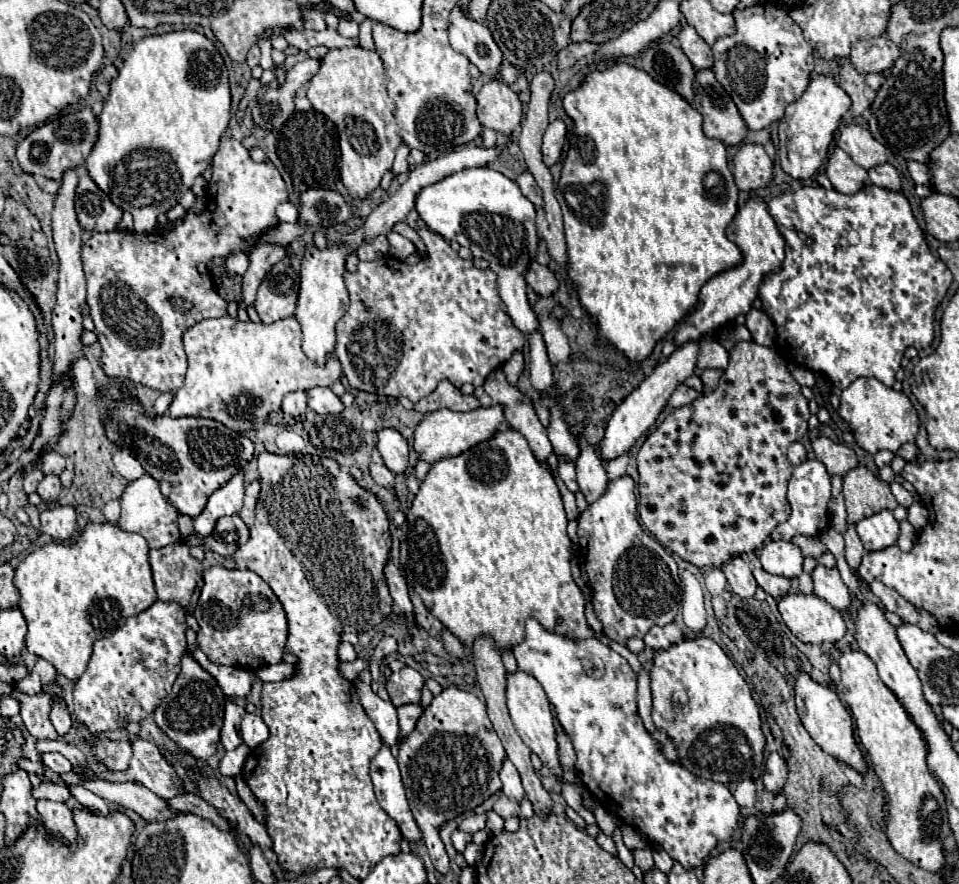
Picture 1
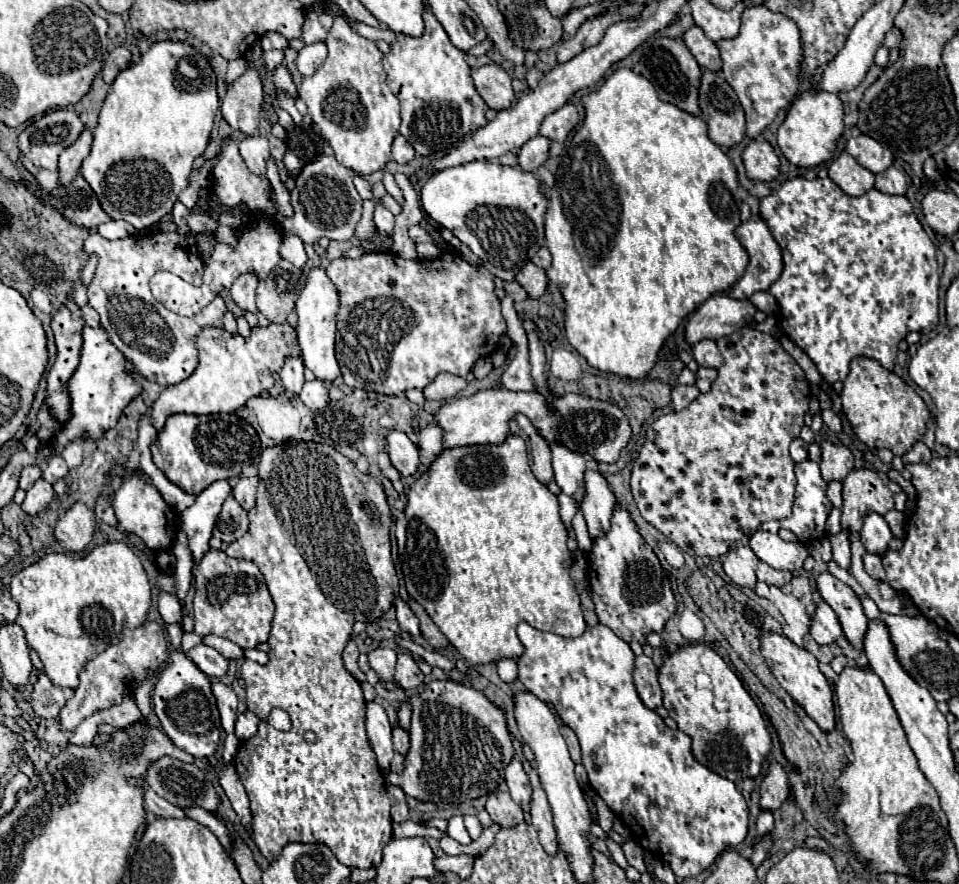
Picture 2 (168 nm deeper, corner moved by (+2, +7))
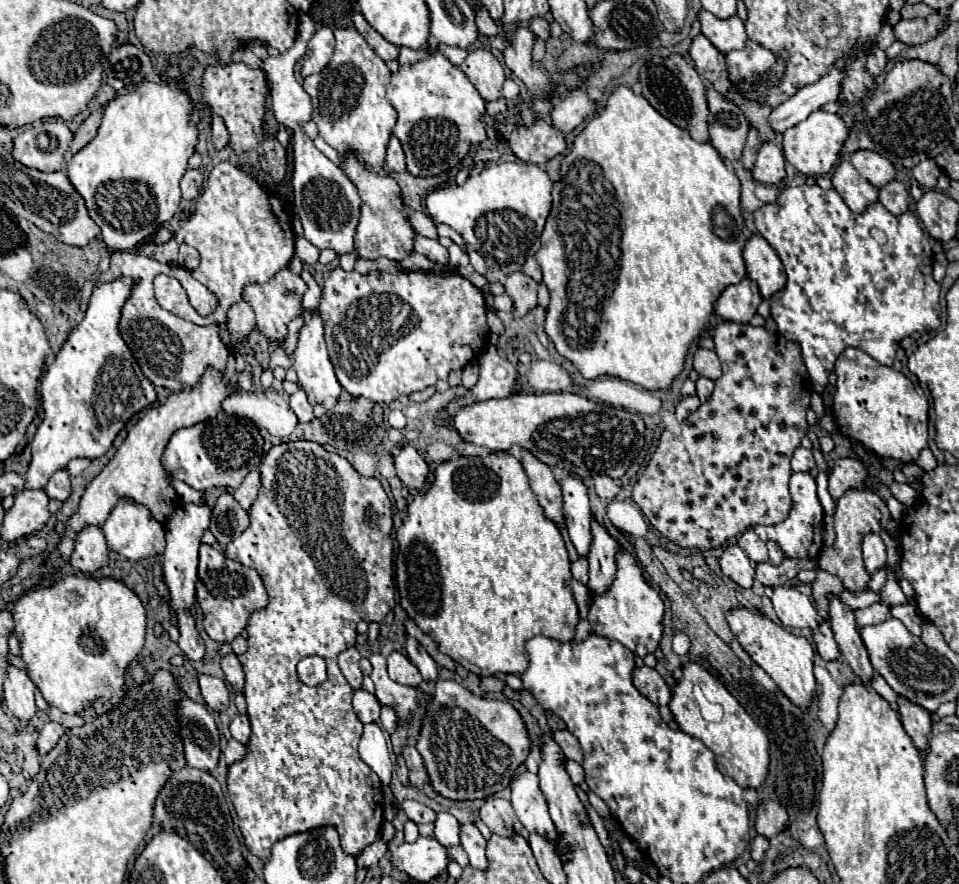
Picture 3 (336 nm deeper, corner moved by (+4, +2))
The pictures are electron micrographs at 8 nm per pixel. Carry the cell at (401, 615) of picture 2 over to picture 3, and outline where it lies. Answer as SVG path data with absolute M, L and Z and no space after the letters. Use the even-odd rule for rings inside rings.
M405 637L405 651L409 655L409 659L413 661L413 665L421 671L425 681L433 681L437 677L437 663L429 657L429 653L421 647L421 643L417 643L417 639L413 637Z

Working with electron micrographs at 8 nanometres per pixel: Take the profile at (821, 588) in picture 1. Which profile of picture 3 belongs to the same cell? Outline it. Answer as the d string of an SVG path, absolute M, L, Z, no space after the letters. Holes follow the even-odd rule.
M827 595L829 599L829 625L835 633L835 641L839 643L839 649L849 663L849 667L863 679L865 685L869 685L873 677L873 667L869 661L867 647L863 645L859 625L855 621L855 611L845 605L837 595Z

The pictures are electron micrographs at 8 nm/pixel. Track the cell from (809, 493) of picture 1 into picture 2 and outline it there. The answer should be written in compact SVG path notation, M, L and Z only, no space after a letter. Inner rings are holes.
M805 460L801 464L795 464L795 476L797 476L797 494L795 494L795 504L793 504L793 514L791 518L785 520L769 520L761 524L761 530L767 532L777 532L779 528L787 528L791 530L799 542L811 542L811 540L821 540L825 536L825 520L827 514L831 512L833 504L829 502L825 490L827 490L827 482L823 480L821 472L819 472L819 464L813 460Z

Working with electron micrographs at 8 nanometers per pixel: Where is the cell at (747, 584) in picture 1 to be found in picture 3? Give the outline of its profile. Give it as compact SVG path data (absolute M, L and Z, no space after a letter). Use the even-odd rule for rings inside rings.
M737 545L727 547L723 557L719 559L719 565L725 577L733 579L743 589L751 589L755 577L755 563L745 555L743 549L739 549Z

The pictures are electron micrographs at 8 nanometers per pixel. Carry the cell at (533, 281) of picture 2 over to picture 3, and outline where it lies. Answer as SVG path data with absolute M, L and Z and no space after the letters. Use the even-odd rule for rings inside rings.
M523 271L511 273L505 281L505 291L507 295L513 299L515 303L515 311L519 315L525 315L527 311L531 311L533 307L537 307L537 287L539 283L533 281L529 275L525 275Z

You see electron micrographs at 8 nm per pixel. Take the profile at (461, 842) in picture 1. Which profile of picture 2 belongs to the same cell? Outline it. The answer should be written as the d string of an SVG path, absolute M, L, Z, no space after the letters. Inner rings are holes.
M411 820L407 822L393 822L393 836L395 838L409 838L409 836L433 836L433 838L441 838L445 832L425 826L423 822L415 824Z

